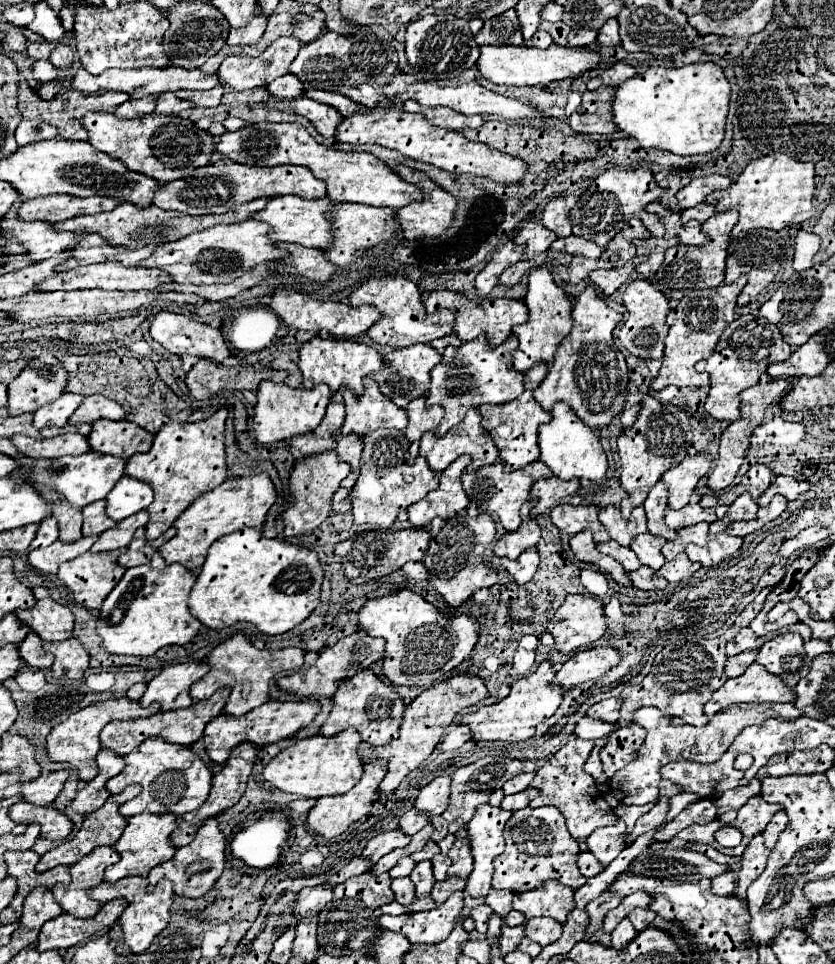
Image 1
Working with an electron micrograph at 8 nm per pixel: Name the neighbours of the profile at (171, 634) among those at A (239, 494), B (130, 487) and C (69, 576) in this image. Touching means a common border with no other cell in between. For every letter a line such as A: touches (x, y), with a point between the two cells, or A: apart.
A: touches (173, 562)
B: apart
C: touches (112, 589)

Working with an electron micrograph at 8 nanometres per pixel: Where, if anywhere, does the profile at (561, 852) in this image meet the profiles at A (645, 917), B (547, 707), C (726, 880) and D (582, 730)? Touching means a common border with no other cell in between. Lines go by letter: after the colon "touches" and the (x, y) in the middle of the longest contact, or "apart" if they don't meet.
A: apart
B: apart
C: apart
D: apart

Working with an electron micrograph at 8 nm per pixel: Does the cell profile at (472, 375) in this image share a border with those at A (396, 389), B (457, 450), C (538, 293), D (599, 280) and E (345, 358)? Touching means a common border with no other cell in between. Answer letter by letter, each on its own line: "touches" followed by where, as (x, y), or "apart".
A: touches (430, 375)
B: touches (454, 426)
C: touches (514, 354)
D: apart
E: apart

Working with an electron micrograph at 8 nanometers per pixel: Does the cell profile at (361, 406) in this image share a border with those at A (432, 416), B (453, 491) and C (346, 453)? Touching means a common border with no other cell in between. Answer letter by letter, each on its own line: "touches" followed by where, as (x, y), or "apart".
A: touches (407, 419)
B: apart
C: touches (350, 434)

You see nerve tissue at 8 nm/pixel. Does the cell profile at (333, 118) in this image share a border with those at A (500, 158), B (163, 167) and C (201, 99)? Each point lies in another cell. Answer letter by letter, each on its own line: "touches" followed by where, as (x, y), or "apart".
A: touches (337, 126)
B: apart
C: apart

